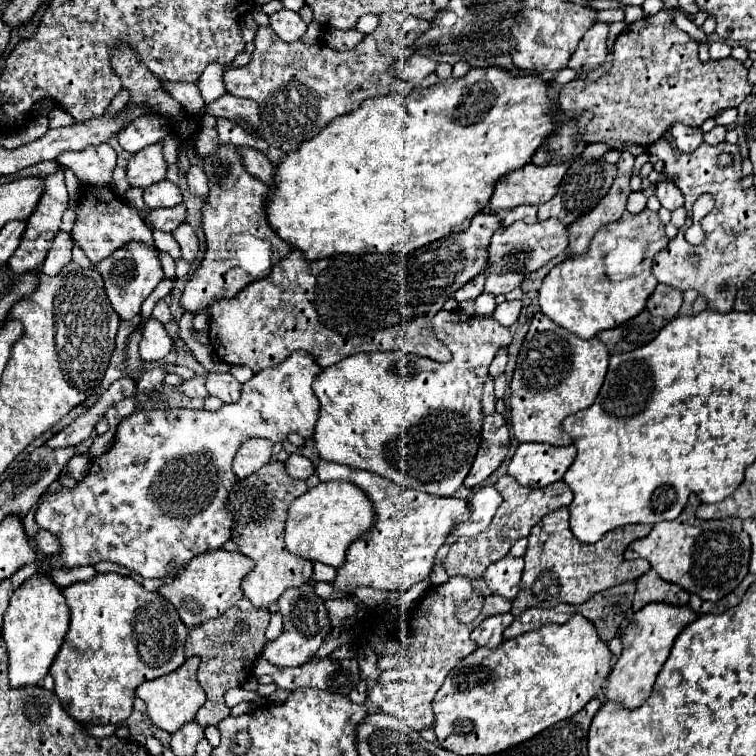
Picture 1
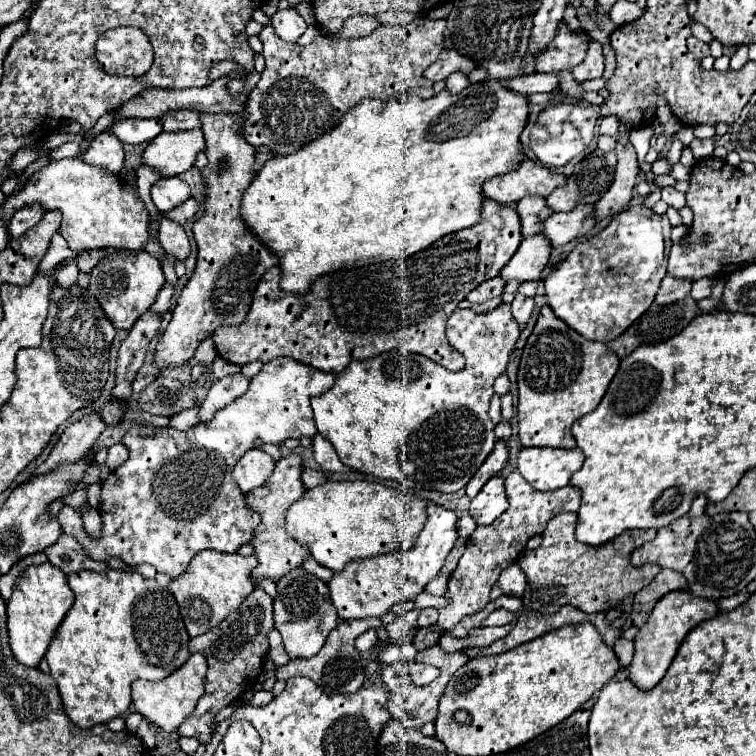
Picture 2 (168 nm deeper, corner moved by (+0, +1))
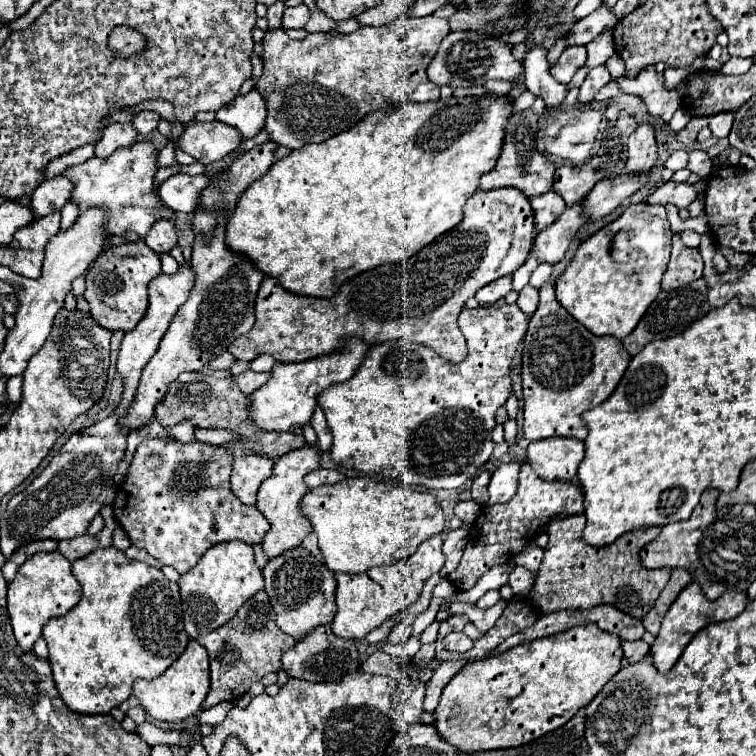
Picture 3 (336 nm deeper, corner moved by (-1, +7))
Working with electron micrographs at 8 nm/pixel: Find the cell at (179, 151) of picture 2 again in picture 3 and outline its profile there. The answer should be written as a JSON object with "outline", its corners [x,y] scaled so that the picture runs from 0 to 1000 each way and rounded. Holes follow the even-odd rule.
{"outline":[[[255,161],[242,172],[234,193],[242,201],[253,204],[258,212],[269,217],[282,217],[306,204],[319,190],[319,185],[321,180],[316,177],[316,172],[295,161]]]}

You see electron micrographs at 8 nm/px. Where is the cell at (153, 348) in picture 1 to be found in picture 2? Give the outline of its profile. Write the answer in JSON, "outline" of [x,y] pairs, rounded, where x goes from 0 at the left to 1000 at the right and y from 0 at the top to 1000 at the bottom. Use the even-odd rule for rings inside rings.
{"outline":[[[217,376],[214,386],[212,386],[212,389],[209,389],[209,394],[204,397],[204,402],[196,407],[196,413],[198,413],[198,415],[217,415],[217,413],[222,413],[228,389],[230,389],[230,381],[228,381],[225,376]]]}

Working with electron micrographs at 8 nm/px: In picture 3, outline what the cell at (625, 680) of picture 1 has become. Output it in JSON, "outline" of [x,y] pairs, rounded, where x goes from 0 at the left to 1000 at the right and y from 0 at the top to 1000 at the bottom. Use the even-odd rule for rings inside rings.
{"outline":[[[914,770],[914,775],[909,775],[909,778],[898,786],[898,791],[890,796],[888,810],[880,812],[877,825],[874,825],[874,833],[872,833],[872,841],[866,844],[866,849],[864,849],[864,854],[861,854],[858,868],[861,868],[864,878],[866,878],[866,884],[869,884],[872,889],[877,889],[877,892],[885,889],[885,886],[893,881],[893,876],[898,873],[898,868],[903,865],[906,854],[917,847],[917,841],[919,841],[925,833],[930,833],[930,831],[938,828],[938,825],[956,823],[956,820],[967,820],[967,817],[978,815],[978,812],[985,807],[988,796],[991,796],[988,783],[975,783],[975,780],[959,783],[951,794],[940,796],[940,794],[933,791],[927,775],[925,775],[922,770]]]}

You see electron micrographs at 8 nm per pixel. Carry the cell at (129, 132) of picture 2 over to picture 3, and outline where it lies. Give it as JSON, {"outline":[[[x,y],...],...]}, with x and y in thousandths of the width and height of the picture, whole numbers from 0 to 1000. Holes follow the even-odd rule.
{"outline":[[[184,148],[176,156],[176,164],[184,177],[197,177],[210,167],[210,159],[213,159],[213,153],[208,148]]]}

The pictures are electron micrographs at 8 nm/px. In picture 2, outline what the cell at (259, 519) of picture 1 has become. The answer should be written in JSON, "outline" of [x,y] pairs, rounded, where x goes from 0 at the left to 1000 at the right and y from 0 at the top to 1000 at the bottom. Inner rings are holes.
{"outline":[[[381,601],[376,606],[370,606],[360,622],[360,627],[352,632],[352,638],[336,648],[331,648],[325,653],[325,669],[336,677],[344,680],[347,690],[344,696],[336,701],[333,709],[333,722],[336,722],[336,733],[341,738],[341,749],[333,754],[333,770],[341,772],[349,765],[357,765],[362,770],[368,770],[370,765],[376,765],[384,754],[394,751],[410,733],[405,725],[399,725],[399,720],[394,720],[392,714],[386,714],[378,701],[376,701],[376,683],[378,675],[405,651],[399,635],[397,635],[397,624],[399,624],[399,608],[394,601]]]}

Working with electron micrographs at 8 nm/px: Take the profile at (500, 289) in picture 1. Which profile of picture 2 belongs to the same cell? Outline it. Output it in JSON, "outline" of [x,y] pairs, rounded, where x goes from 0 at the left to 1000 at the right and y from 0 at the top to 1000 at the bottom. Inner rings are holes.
{"outline":[[[701,312],[688,320],[688,328],[675,341],[675,347],[664,354],[664,370],[714,370],[714,360],[722,354],[728,344],[728,325],[720,312]]]}

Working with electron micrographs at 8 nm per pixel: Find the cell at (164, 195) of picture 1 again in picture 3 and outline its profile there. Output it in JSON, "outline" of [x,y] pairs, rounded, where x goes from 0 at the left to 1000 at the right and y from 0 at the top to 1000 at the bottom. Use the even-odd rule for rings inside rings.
{"outline":[[[231,230],[221,235],[213,249],[210,259],[213,265],[231,280],[255,280],[263,270],[263,257],[274,249],[276,233],[250,233],[250,230]]]}

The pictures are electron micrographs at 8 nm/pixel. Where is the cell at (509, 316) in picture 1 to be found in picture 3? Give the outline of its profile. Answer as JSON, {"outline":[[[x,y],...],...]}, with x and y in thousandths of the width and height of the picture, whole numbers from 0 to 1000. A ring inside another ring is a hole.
{"outline":[[[697,376],[697,378],[687,386],[684,405],[687,405],[697,418],[702,418],[702,415],[710,410],[710,405],[713,405],[713,384],[710,384],[708,378]]]}

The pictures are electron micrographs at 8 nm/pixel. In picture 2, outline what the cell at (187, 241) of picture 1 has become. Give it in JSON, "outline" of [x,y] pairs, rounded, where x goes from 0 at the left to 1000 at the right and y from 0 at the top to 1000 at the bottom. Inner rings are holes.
{"outline":[[[214,288],[212,304],[209,304],[209,317],[217,325],[217,331],[235,344],[246,344],[251,339],[251,320],[243,307],[243,302],[228,291]]]}

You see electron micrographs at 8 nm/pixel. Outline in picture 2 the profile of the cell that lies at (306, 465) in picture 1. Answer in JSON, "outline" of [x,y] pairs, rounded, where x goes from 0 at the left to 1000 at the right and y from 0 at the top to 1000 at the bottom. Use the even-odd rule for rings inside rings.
{"outline":[[[402,619],[399,622],[399,638],[405,646],[415,646],[415,643],[423,643],[431,638],[431,627],[413,622],[413,619]]]}

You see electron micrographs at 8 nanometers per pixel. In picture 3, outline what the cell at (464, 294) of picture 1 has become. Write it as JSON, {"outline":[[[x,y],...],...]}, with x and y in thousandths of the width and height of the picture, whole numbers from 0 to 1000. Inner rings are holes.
{"outline":[[[665,365],[644,378],[639,378],[631,389],[628,389],[628,397],[642,405],[642,402],[649,402],[649,399],[657,399],[660,394],[668,394],[671,386],[676,384],[676,365]]]}

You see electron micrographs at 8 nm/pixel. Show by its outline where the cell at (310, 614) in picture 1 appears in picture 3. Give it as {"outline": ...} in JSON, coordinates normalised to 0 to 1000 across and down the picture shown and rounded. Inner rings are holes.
{"outline":[[[401,722],[380,728],[377,733],[369,733],[364,738],[356,738],[356,743],[348,751],[348,767],[356,796],[366,810],[366,825],[377,839],[396,847],[409,833],[440,823],[446,804],[443,759],[430,746],[425,746],[414,733],[409,733]]]}

